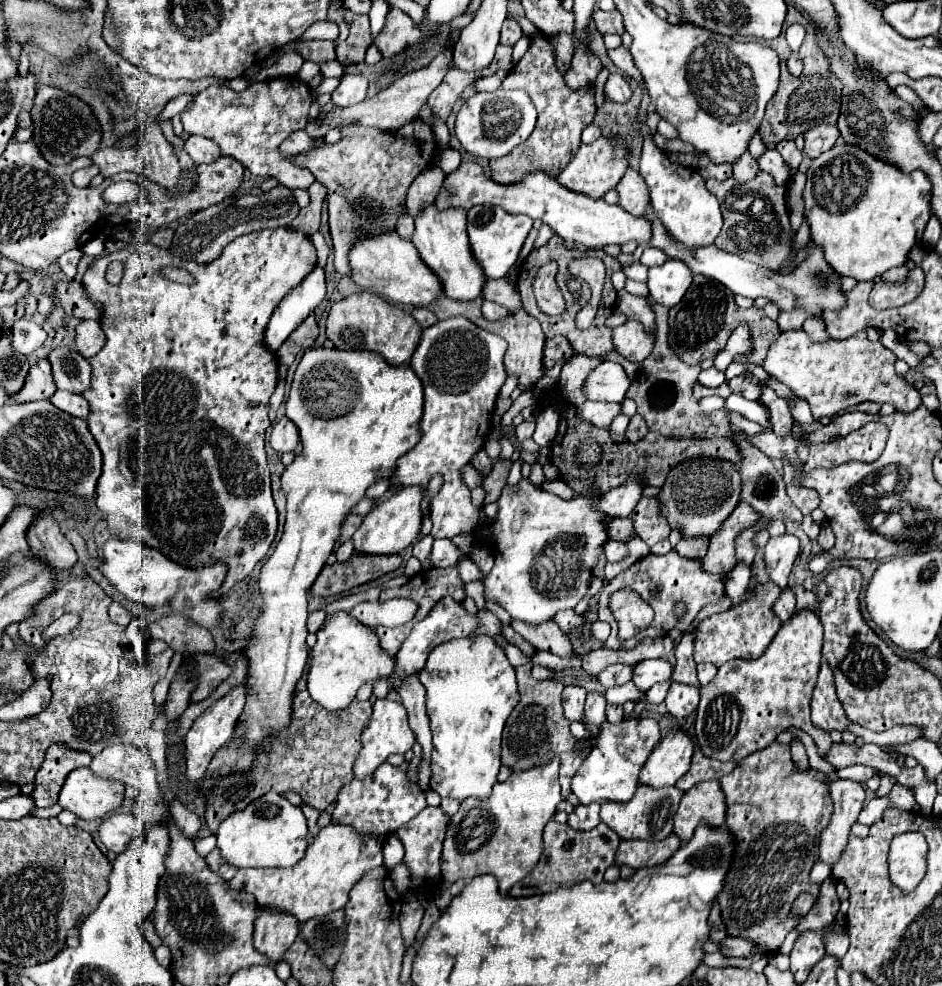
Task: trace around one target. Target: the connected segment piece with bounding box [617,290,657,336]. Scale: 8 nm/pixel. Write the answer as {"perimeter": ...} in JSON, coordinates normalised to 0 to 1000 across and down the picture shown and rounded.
{"perimeter":[[[657,294],[655,296],[655,312],[670,325],[676,325],[683,329],[685,337],[687,339],[693,339],[697,337],[697,331],[695,331],[695,316],[691,312],[691,306],[683,300],[672,300],[663,294]]]}

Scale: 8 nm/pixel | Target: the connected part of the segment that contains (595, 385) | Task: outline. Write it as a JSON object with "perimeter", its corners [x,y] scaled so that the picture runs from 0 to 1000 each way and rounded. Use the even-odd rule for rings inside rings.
{"perimeter":[[[640,367],[625,379],[621,387],[621,400],[625,406],[659,408],[668,391],[670,391],[670,385],[663,379],[661,371],[653,367]]]}

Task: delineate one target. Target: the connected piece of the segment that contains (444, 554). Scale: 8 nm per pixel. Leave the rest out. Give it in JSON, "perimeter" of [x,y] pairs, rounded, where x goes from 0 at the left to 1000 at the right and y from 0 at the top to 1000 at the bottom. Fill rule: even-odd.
{"perimeter":[[[462,548],[458,558],[458,572],[462,576],[475,576],[485,574],[494,566],[494,560],[489,560],[485,554],[481,554],[479,548]]]}

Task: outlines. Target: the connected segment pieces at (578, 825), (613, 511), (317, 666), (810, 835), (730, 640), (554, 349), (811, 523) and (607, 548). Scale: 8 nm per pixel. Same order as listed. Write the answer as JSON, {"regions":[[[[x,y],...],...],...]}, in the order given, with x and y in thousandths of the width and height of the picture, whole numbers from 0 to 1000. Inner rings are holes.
{"regions":[[[[630,813],[627,817],[610,817],[610,822],[604,826],[602,836],[610,842],[627,842],[638,834],[636,830],[636,813]]],[[[674,485],[674,489],[666,489],[666,493],[646,497],[644,501],[640,501],[636,509],[636,517],[649,525],[666,525],[676,513],[683,495],[685,495],[683,487]]],[[[358,621],[345,627],[345,633],[337,641],[337,653],[330,659],[330,680],[326,700],[330,708],[347,720],[364,720],[368,718],[381,696],[387,692],[396,694],[402,688],[413,688],[419,675],[419,667],[411,667],[402,659],[402,647],[398,647],[396,639],[390,639],[377,631],[368,621]]],[[[821,753],[763,791],[772,813],[770,838],[780,850],[776,880],[761,907],[768,937],[772,949],[787,949],[818,968],[850,933],[842,927],[844,911],[852,905],[869,911],[869,897],[859,892],[859,884],[867,872],[869,848],[884,826],[878,789],[867,781],[848,785],[842,779],[838,759]]],[[[821,590],[806,592],[801,598],[801,604],[782,617],[776,617],[776,621],[765,621],[763,625],[753,625],[746,631],[742,631],[738,639],[738,671],[755,671],[761,677],[768,675],[774,669],[801,669],[806,667],[812,657],[818,653],[821,645],[829,637],[829,631],[825,623],[821,621],[821,613],[825,611],[829,602],[829,596]]],[[[585,343],[579,347],[579,353],[576,353],[576,373],[585,375],[591,365],[606,359],[608,359],[608,353],[600,343]]],[[[854,523],[851,537],[860,548],[866,548],[870,541],[870,532],[866,530],[861,523]]],[[[644,550],[644,552],[640,554],[640,562],[642,562],[642,566],[644,566],[646,570],[659,568],[659,566],[663,564],[663,560],[666,560],[666,556],[663,556],[661,550]]]]}

